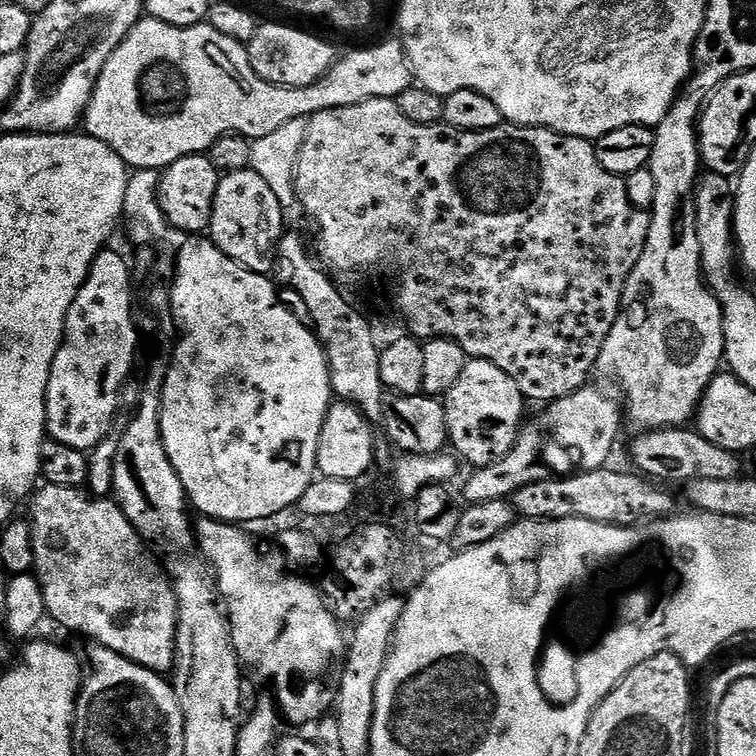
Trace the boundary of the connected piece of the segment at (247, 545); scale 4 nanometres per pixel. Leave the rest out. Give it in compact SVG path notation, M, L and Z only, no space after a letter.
M200 518L195 521L194 531L201 554L216 571L220 595L228 609L228 619L232 622L234 650L241 665L247 671L249 668L262 683L272 684L280 702L279 709L287 723L289 720L292 724L308 724L327 712L329 715L336 703L336 692L340 689L342 661L346 656L346 632L344 636L335 614L328 609L329 601L324 593L315 583L311 584L300 576L291 576L284 552L271 552L263 548L239 524Z

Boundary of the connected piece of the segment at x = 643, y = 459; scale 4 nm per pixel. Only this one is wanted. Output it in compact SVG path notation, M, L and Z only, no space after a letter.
M688 426L678 428L653 428L639 433L640 437L632 444L632 460L643 475L657 481L697 480L698 478L734 478L741 475L742 469L737 453L722 450Z

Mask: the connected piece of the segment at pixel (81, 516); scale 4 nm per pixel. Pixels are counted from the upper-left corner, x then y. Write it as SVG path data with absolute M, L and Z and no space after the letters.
M45 483L35 489L30 500L31 504L32 517L30 517L30 523L32 525L32 545L34 546L34 575L43 588L44 606L47 615L51 619L53 616L62 627L89 636L90 639L96 640L92 642L95 642L99 647L114 650L119 656L124 656L127 660L133 660L135 664L146 666L151 672L171 673L176 663L176 592L172 588L172 581L168 579L167 572L164 571L163 563L153 555L149 545L137 534L134 526L126 518L126 514L120 509L115 499L96 499L83 487L71 488L70 486Z

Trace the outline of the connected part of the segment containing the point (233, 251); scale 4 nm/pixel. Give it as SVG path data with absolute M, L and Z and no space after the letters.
M249 166L237 172L223 173L214 194L214 206L208 232L222 254L251 272L268 274L275 269L278 242L284 237L286 209L280 205L278 194L270 190L263 172Z

